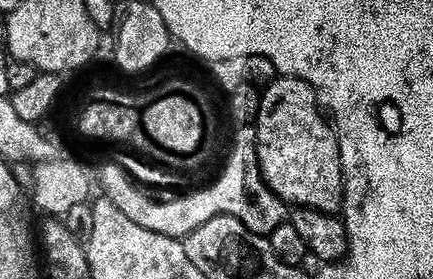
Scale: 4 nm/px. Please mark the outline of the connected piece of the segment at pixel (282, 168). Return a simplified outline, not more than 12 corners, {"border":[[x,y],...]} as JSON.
{"border":[[318,92],[261,95],[262,180],[287,205],[337,216],[338,136]]}

